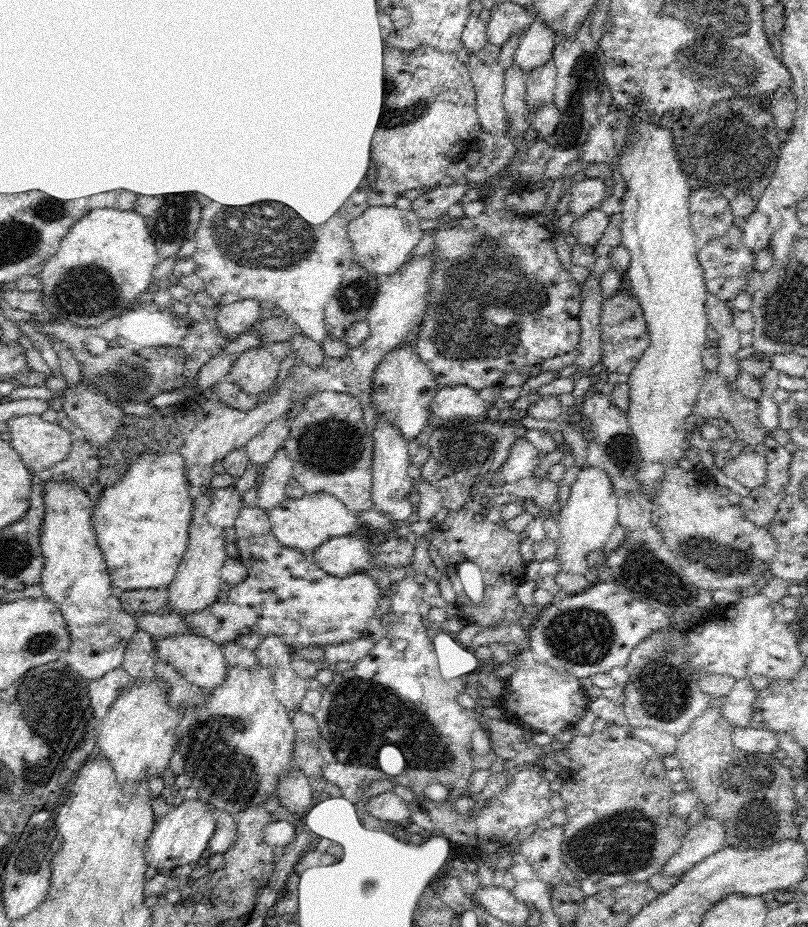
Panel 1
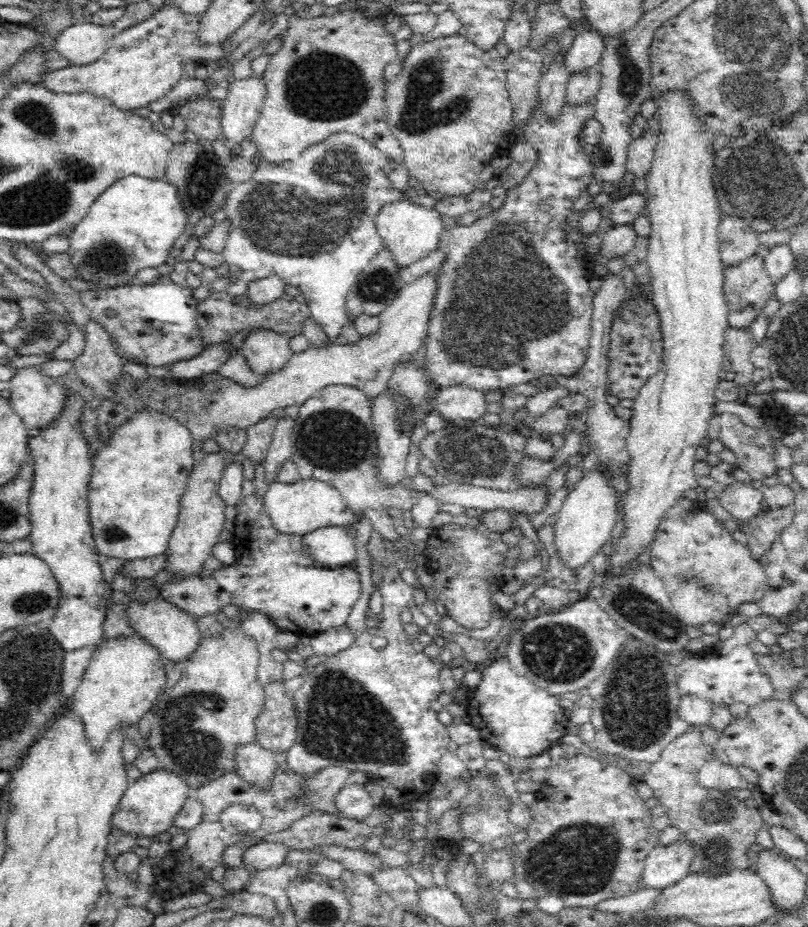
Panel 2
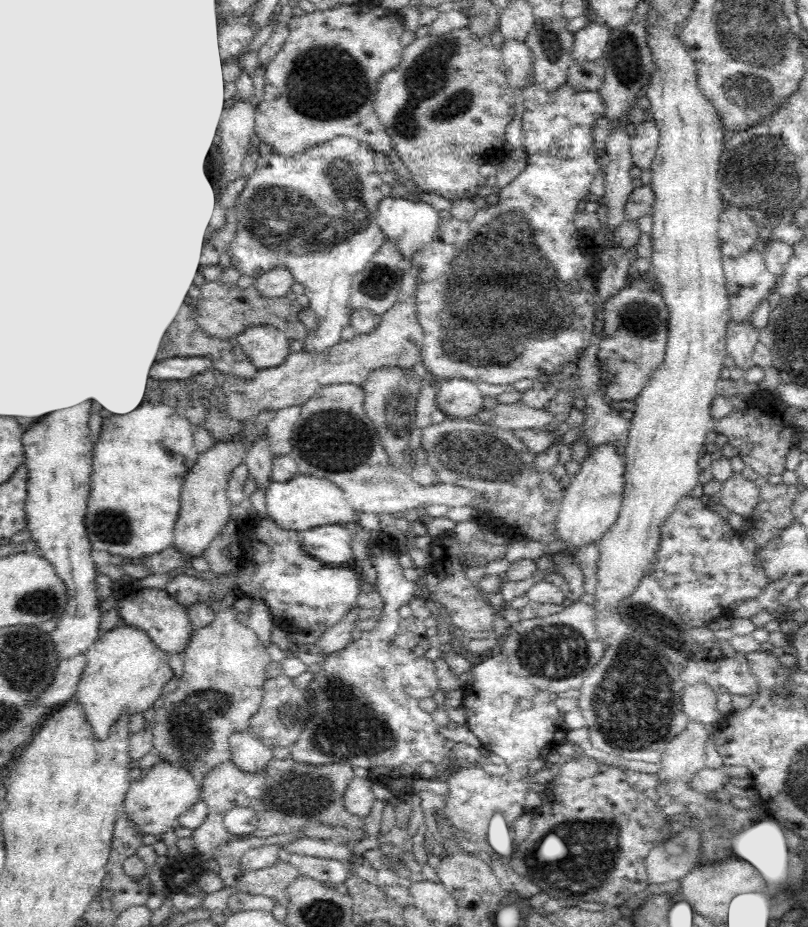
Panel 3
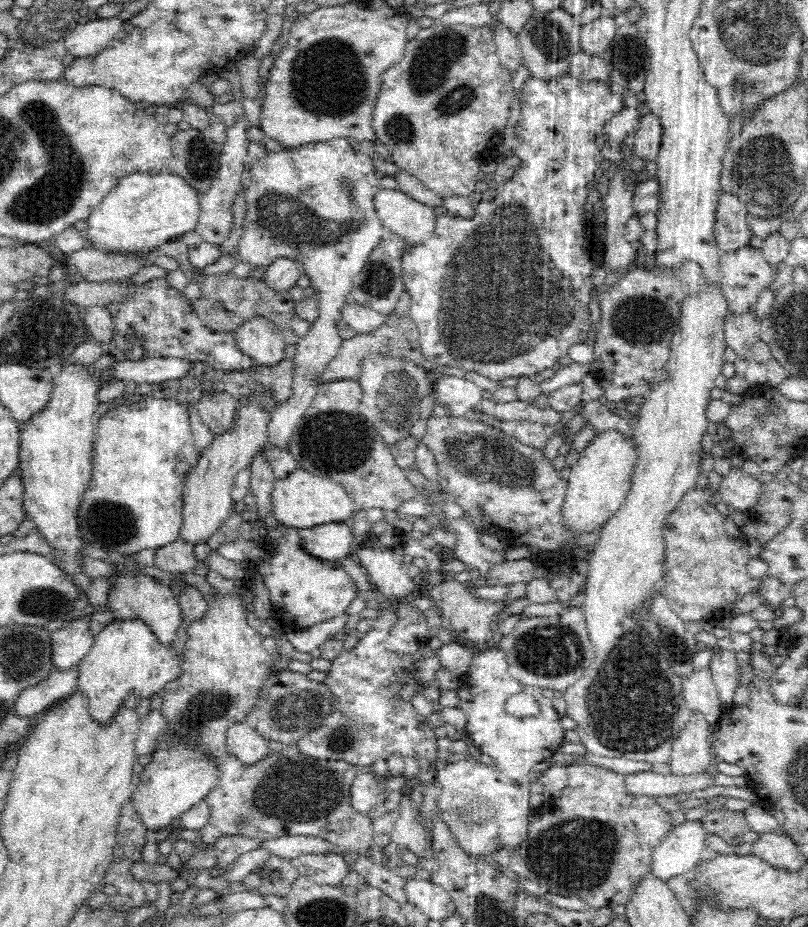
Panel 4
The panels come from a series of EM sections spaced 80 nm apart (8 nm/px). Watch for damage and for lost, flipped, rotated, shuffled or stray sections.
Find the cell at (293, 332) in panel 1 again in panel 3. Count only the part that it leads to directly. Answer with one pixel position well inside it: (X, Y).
(225, 310)

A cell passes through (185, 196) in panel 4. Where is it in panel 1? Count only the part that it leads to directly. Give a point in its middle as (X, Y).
(107, 258)

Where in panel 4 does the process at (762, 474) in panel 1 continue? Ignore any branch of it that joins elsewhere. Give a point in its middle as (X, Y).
(739, 490)

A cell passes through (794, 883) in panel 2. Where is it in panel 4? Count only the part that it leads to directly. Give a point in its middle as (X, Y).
(776, 849)

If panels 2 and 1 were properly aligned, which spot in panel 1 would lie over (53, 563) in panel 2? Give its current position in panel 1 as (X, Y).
(65, 600)

